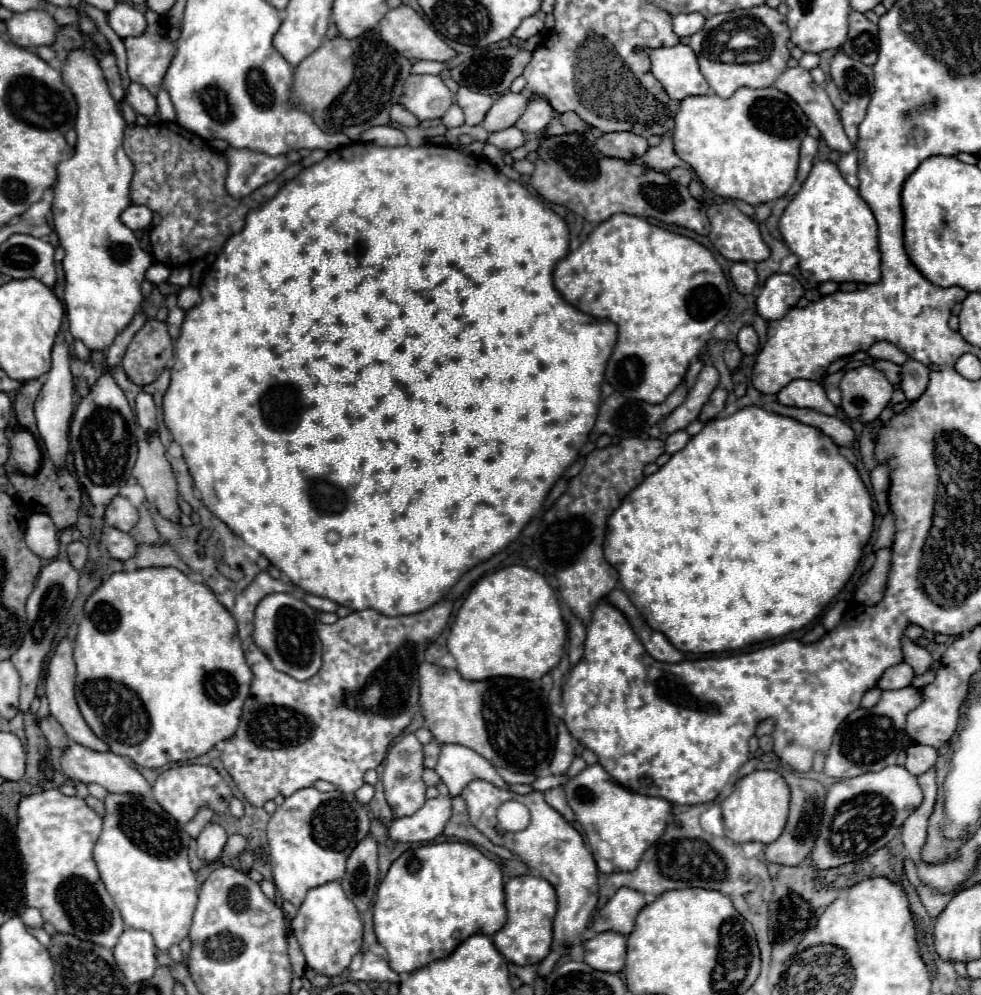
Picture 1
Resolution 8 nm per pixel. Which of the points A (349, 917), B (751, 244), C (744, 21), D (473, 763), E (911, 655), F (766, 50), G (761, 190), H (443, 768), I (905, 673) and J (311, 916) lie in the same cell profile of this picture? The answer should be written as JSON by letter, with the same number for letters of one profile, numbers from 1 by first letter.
{"A":1,"B":2,"C":3,"D":4,"E":5,"F":3,"G":6,"H":4,"I":7,"J":1}

